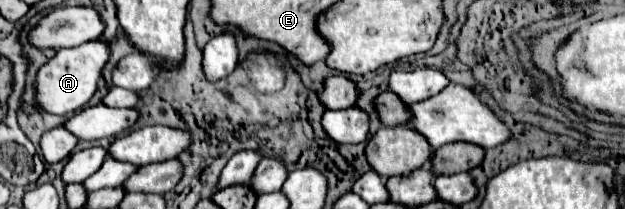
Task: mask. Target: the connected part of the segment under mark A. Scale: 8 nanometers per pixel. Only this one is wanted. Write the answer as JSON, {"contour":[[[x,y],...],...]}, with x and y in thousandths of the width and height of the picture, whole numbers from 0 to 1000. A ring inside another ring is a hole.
{"contour":[[[163,187],[131,206],[128,225],[93,234],[90,263],[61,340],[61,368],[58,368],[61,502],[70,531],[90,541],[90,550],[106,550],[134,512],[144,483],[144,464],[154,445],[157,388],[163,368],[166,311],[173,301],[176,263],[179,263],[179,225],[173,196],[163,196]]]}

